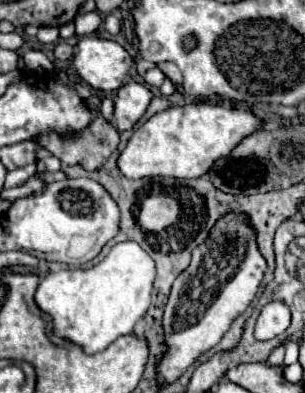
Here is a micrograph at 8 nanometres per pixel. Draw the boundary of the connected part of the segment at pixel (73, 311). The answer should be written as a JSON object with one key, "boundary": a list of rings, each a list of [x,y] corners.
{"boundary":[[[137,241],[115,243],[107,257],[93,267],[61,269],[49,273],[37,287],[35,301],[55,323],[55,335],[83,347],[85,353],[99,353],[121,335],[133,333],[135,323],[147,313],[153,295],[155,263]]]}

